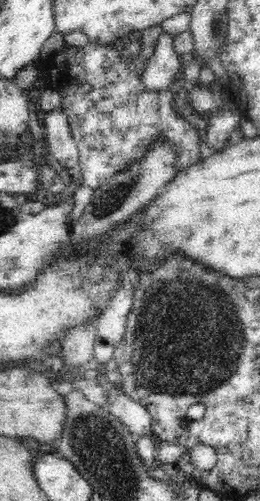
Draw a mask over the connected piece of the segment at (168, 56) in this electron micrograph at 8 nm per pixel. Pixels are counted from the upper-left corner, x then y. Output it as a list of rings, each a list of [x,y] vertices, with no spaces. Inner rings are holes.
[[[162,32],[158,36],[154,52],[142,72],[142,83],[150,91],[168,90],[177,74],[182,75],[183,66],[173,47],[173,36]]]

